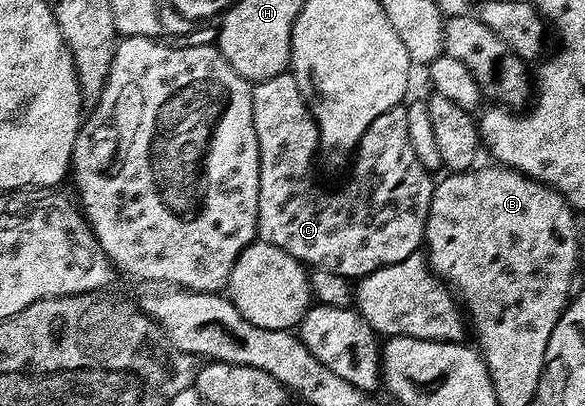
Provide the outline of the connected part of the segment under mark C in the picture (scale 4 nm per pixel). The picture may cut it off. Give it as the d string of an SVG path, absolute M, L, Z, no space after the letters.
M288 71L281 72L275 78L256 81L252 85L253 90L253 125L255 134L259 142L259 210L257 211L257 234L260 240L267 242L271 246L279 246L279 250L287 250L294 258L301 261L306 266L331 270L335 274L346 278L360 278L379 270L383 266L391 266L395 262L403 262L407 257L414 255L422 247L425 238L425 223L427 214L431 206L431 194L435 183L430 169L415 158L415 146L411 146L411 138L407 138L407 107L398 106L387 110L387 114L379 114L371 126L363 134L363 138L357 144L356 153L351 161L353 177L349 180L349 185L342 190L338 196L333 196L330 200L309 200L309 140L311 144L311 117L309 108L305 104L303 94L295 82L295 78Z

